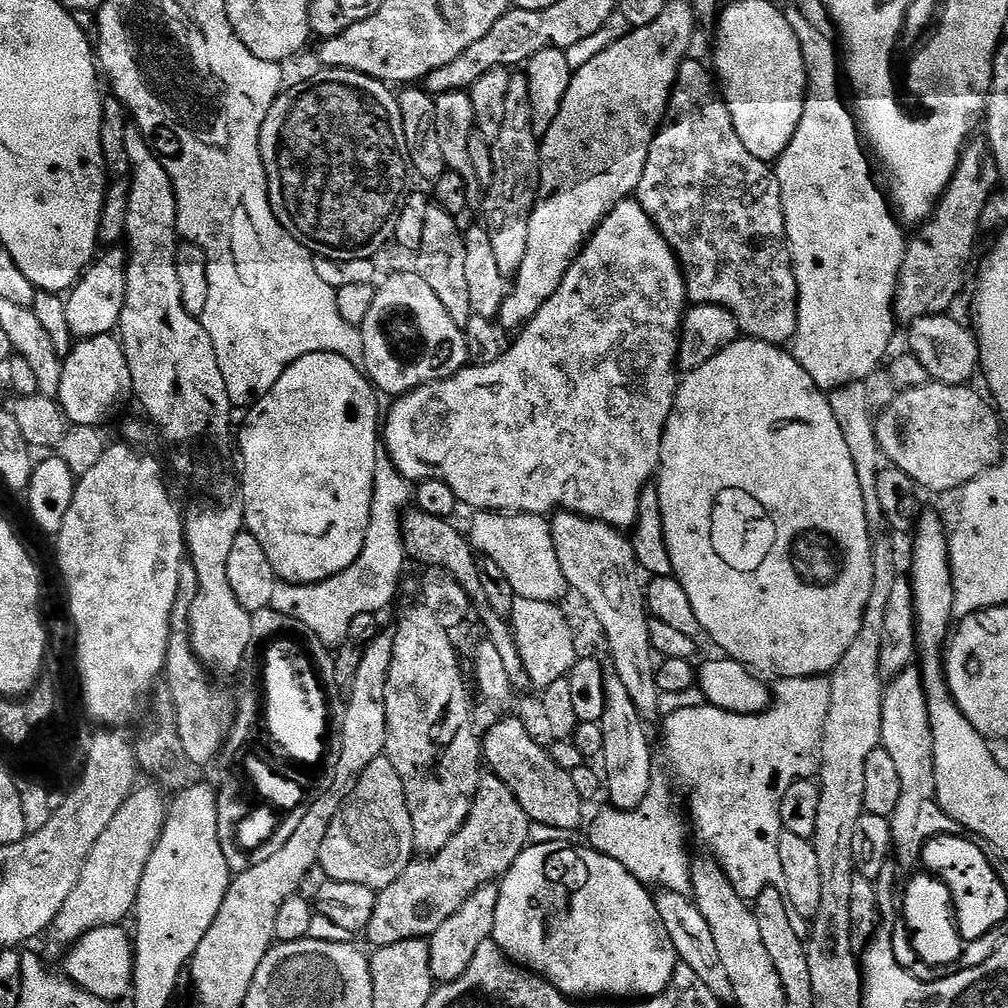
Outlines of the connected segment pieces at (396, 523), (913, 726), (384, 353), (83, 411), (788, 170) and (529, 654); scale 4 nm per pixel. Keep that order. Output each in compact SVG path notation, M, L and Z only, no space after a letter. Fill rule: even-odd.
M380 466L374 478L374 494L370 506L370 526L366 532L366 542L362 554L342 574L326 578L317 584L286 584L277 582L274 586L274 598L271 610L277 611L280 617L289 616L291 620L302 622L311 635L317 636L327 646L339 646L348 638L348 631L358 618L358 614L380 614L380 611L391 602L400 588L400 575L404 572L404 514L414 496L413 485L393 466Z
M915 667L907 668L902 674L887 681L882 702L882 718L881 745L890 754L890 758L894 759L899 782L902 783L898 806L890 818L893 851L895 857L899 857L904 863L917 863L924 845L923 841L919 840L922 816L924 810L935 801L937 778L924 678Z
M415 270L400 272L377 287L374 306L370 306L370 314L366 314L359 330L364 340L362 364L366 375L381 393L389 392L392 398L423 384L445 380L469 363L461 325L450 318L438 294Z
M115 335L96 336L92 340L80 340L73 347L71 354L63 361L61 388L58 403L68 415L73 425L82 427L97 427L103 425L104 415L120 400L123 392L132 392L132 379L130 378L130 366L126 362L124 346Z
M792 6L792 9L789 7L786 15L790 26L794 30L794 34L798 34L798 42L802 46L802 54L808 67L808 98L804 101L802 122L799 123L798 130L795 131L790 146L787 147L783 155L777 160L774 168L776 177L779 180L780 193L783 196L785 237L792 251L792 262L796 270L796 281L799 284L799 322L796 327L796 335L790 344L790 351L796 357L796 361L804 367L806 374L810 374L810 378L820 389L831 390L841 388L847 384L859 384L867 381L869 379L867 376L883 362L884 355L888 352L888 343L891 342L892 335L895 334L896 327L898 327L894 307L896 302L896 287L900 278L904 255L908 249L908 240L906 239L906 235L904 236L903 230L900 229L902 227L901 221L894 215L893 205L890 203L885 189L883 192L876 185L875 178L872 177L873 161L866 151L866 144L862 139L862 128L858 123L857 113L850 107L849 101L847 104L843 100L844 92L840 89L840 80L842 84L842 60L841 57L840 60L836 57L836 48L832 45L833 41L829 37L823 36L810 22L806 22L806 18L802 18L799 7ZM820 182L822 184L828 182L828 208L824 208L824 196L820 196L820 190L822 190Z
M517 598L512 604L510 623L518 654L522 654L522 666L526 666L528 682L533 689L543 690L550 682L567 677L577 662L578 653L576 636L560 606L553 602L534 602L534 598Z

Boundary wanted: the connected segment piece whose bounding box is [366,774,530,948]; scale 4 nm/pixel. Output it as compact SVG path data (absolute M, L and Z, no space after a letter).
M484 774L480 777L480 788L476 791L476 800L472 803L470 814L466 822L442 846L440 852L435 852L427 858L413 859L412 863L390 882L390 886L379 889L376 892L374 902L374 914L370 914L370 922L366 929L366 937L376 948L394 946L394 942L406 942L407 940L422 940L430 938L458 910L462 910L464 903L469 900L483 884L491 884L499 881L510 870L510 866L529 847L528 828L530 821L526 810L514 798L514 794L505 786L497 776Z

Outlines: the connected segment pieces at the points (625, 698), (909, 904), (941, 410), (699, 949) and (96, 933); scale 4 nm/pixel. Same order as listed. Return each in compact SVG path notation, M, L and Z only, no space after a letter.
M615 670L604 677L606 682L606 710L600 719L604 751L602 776L606 781L606 800L614 808L624 812L634 810L643 800L649 799L652 788L652 744L648 741L645 720L638 714L638 708L630 699L626 686L622 686L622 678Z
M921 873L914 877L906 888L904 904L902 900L902 916L903 919L904 916L906 918L914 950L921 960L930 966L948 966L961 956L964 947L964 941L955 924L952 896L939 877Z
M929 382L918 386L917 388L909 388L899 393L901 396L885 410L884 413L879 413L878 419L876 420L876 437L880 443L883 455L888 456L893 465L901 468L913 479L921 489L929 488L932 492L952 492L955 493L957 490L964 487L965 484L969 484L974 478L978 478L978 474L982 474L990 466L994 466L999 462L1000 457L1005 455L1006 448L1004 448L1004 432L1002 427L1002 421L1000 418L999 411L987 399L983 400L978 393L972 389L972 386L965 386L962 384L937 384L935 382Z
M664 890L659 895L655 897L656 909L666 926L668 937L674 942L677 957L679 957L682 963L694 970L694 974L706 986L710 987L711 992L721 1000L721 1003L735 1003L735 988L732 980L730 980L730 974L728 974L726 966L723 965L718 946L715 945L714 934L711 933L710 926L707 925L696 904L682 892Z
M120 926L95 928L71 945L67 949L68 961L64 964L65 970L68 971L65 972L67 979L90 995L109 1002L120 1000L124 995L127 997L134 988L134 940L122 929Z

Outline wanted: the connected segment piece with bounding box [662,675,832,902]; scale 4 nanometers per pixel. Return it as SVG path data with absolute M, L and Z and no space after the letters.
M827 675L780 678L775 684L771 704L766 711L753 716L734 714L711 706L697 706L678 710L662 720L664 748L677 774L692 791L692 824L697 834L708 843L709 850L713 852L709 853L724 869L736 893L749 902L755 901L758 894L767 893L769 889L784 888L786 874L779 857L780 833L784 831L780 817L782 794L790 790L795 780L806 780L819 773L824 727L832 701L832 682Z

